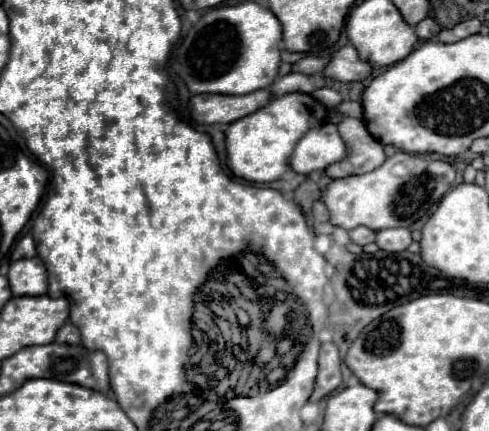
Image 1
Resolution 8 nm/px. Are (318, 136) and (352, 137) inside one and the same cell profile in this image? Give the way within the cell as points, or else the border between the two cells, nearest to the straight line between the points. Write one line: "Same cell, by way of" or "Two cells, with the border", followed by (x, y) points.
Two cells, with the border (322, 174), (329, 165), (342, 161), (347, 154), (345, 144), (338, 132), (336, 121)

